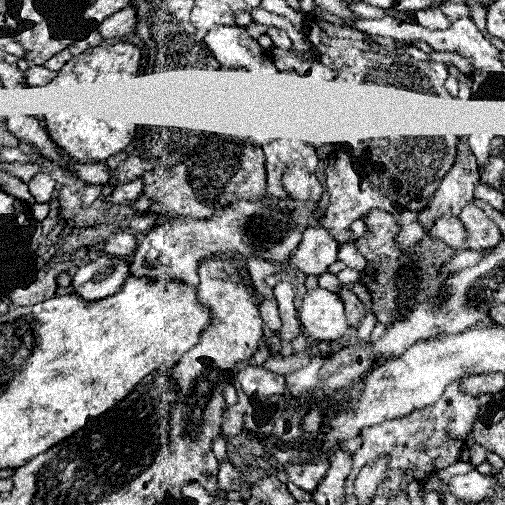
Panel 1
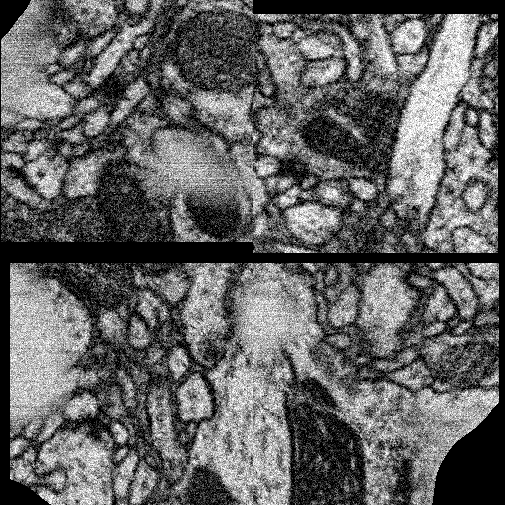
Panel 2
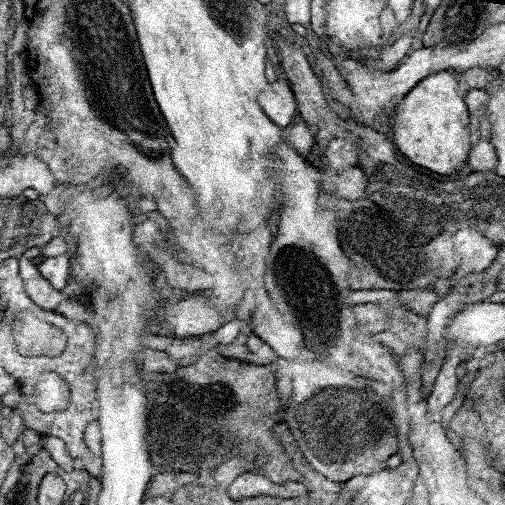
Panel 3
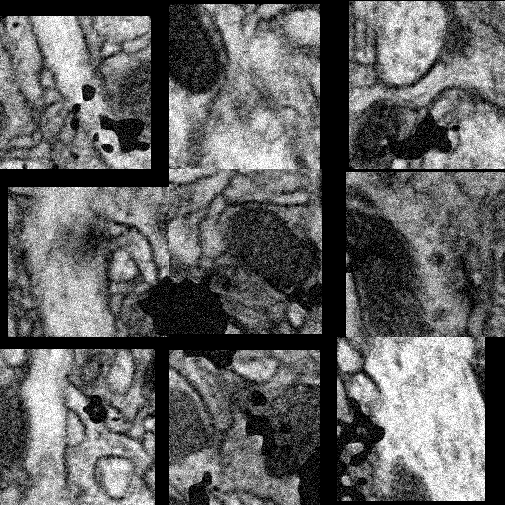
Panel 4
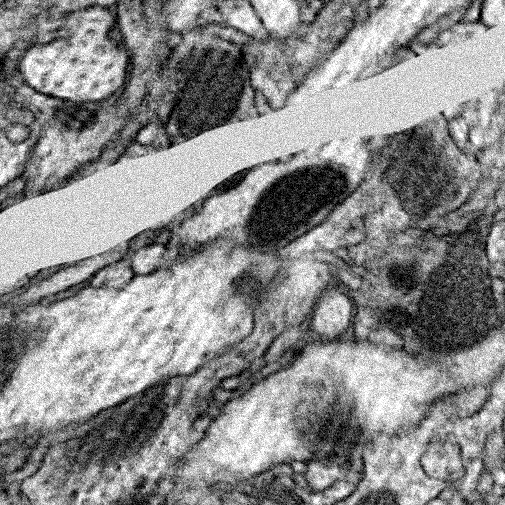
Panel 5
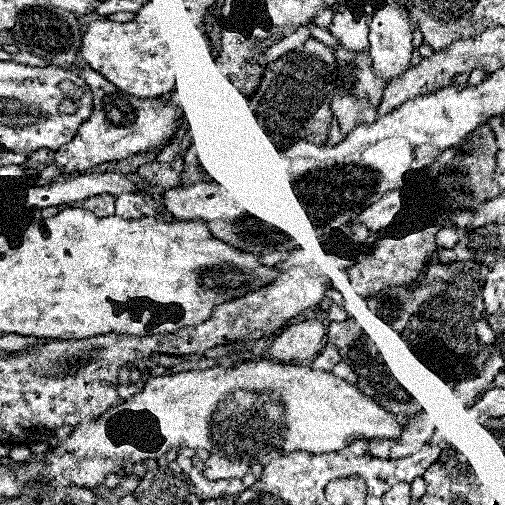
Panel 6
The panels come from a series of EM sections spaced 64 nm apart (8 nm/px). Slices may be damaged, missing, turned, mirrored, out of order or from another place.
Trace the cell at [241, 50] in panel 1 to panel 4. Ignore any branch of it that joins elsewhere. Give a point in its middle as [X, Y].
[215, 243]

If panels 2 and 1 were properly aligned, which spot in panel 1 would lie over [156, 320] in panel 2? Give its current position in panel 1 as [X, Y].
[151, 204]

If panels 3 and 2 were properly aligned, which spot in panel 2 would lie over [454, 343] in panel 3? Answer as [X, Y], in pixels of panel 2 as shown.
[88, 94]

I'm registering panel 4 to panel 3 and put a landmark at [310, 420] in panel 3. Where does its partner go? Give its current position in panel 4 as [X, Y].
[190, 431]

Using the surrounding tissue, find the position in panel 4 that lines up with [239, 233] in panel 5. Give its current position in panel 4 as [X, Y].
[194, 97]

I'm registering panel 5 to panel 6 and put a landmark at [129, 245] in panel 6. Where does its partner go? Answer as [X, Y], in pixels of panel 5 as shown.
[161, 296]

